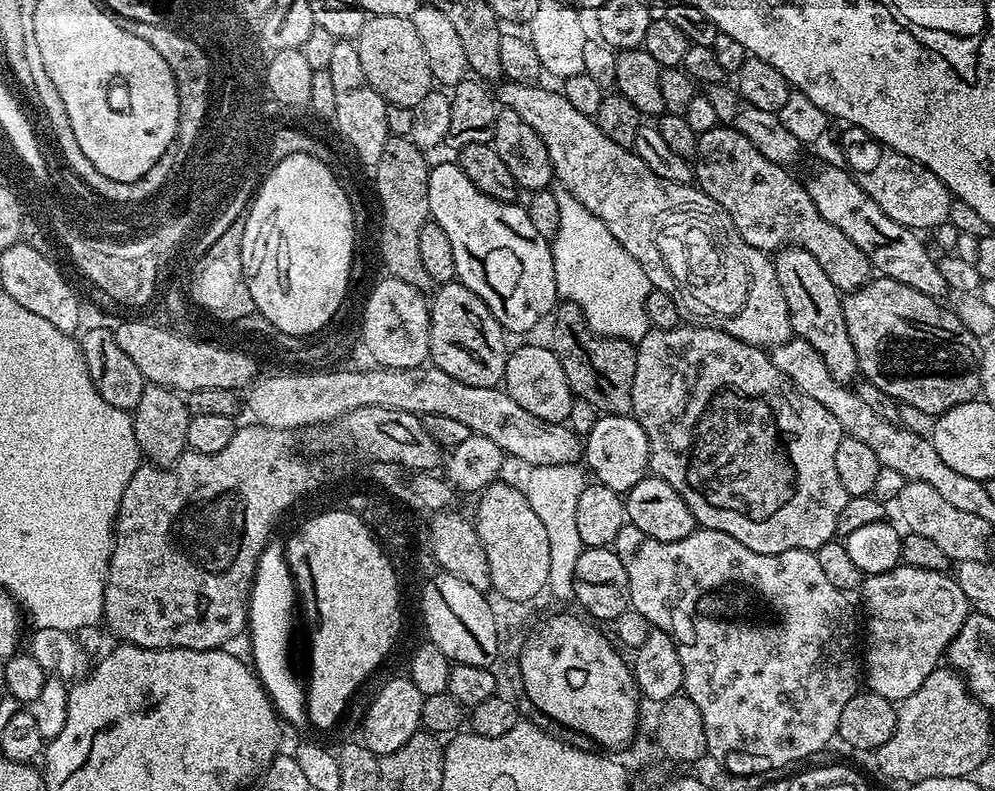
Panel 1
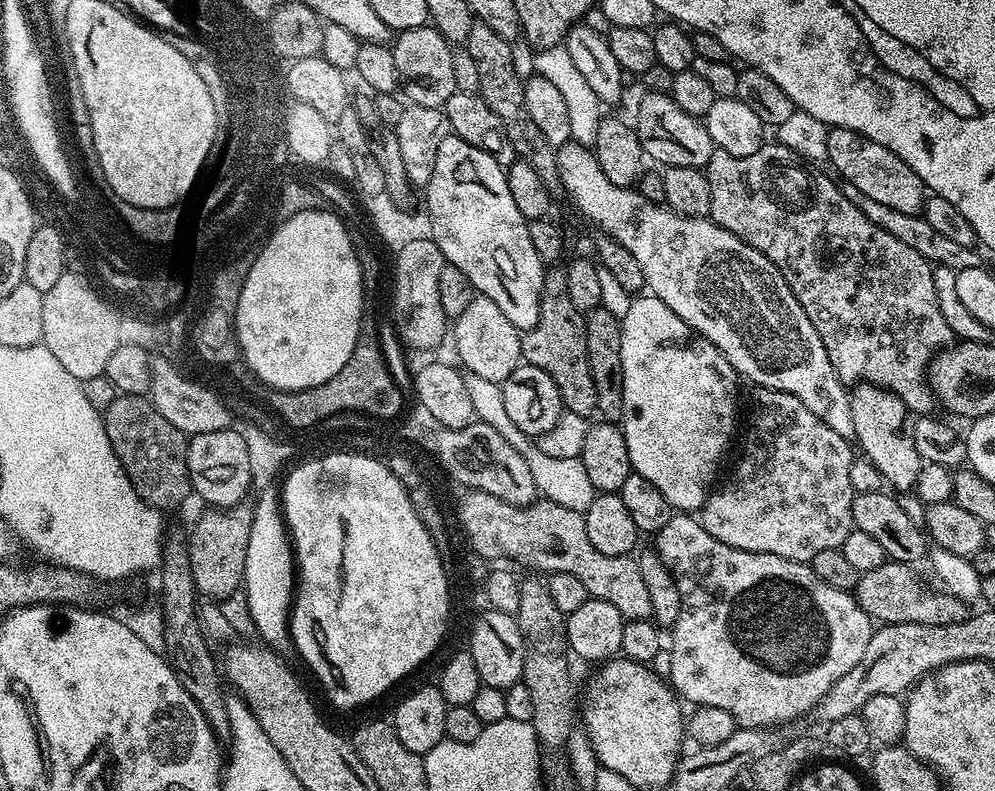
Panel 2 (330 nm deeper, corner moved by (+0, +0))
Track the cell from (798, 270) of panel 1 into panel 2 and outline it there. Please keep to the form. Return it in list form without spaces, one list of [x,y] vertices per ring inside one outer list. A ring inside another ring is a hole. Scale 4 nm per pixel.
[[[865,383],[855,385],[850,398],[855,443],[863,451],[863,457],[874,462],[891,489],[911,491],[916,485],[923,460],[914,444],[912,420],[905,404],[893,392]]]

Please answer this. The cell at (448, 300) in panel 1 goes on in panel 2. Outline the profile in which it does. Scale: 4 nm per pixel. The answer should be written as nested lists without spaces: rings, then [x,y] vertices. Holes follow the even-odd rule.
[[[476,294],[470,306],[454,320],[451,331],[457,339],[463,367],[478,374],[478,378],[503,382],[522,363],[521,329],[516,328],[514,322],[510,322],[510,318],[498,310],[496,303],[490,302],[490,298]]]

